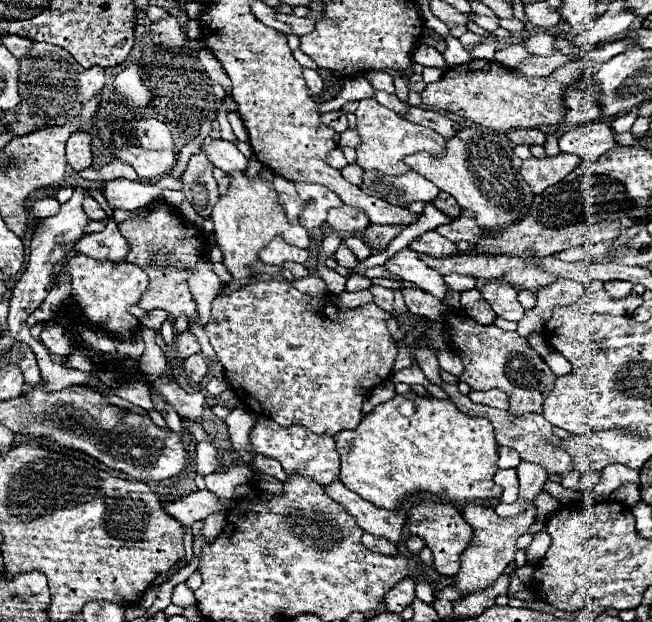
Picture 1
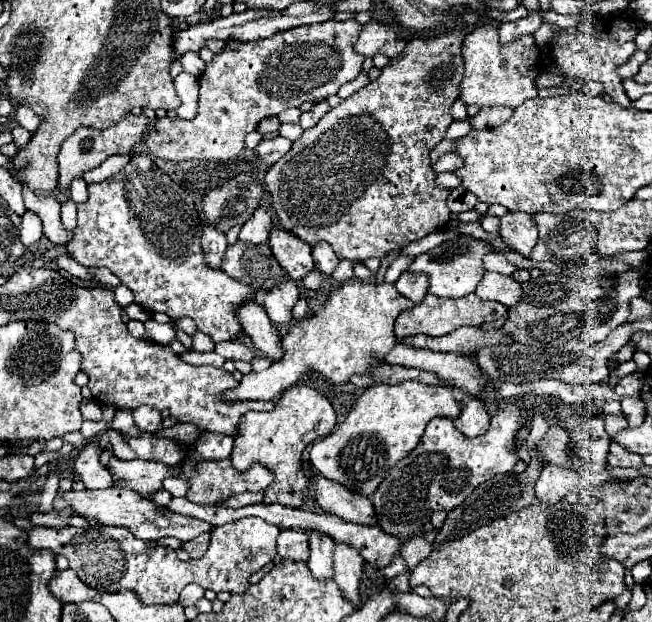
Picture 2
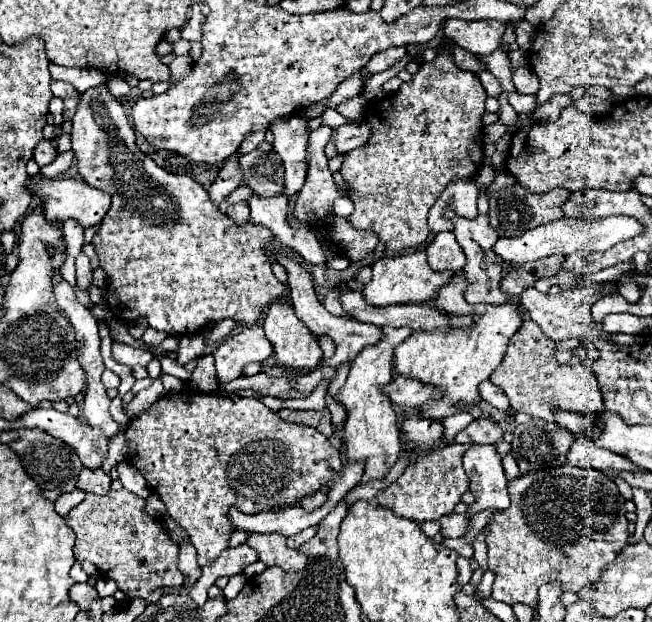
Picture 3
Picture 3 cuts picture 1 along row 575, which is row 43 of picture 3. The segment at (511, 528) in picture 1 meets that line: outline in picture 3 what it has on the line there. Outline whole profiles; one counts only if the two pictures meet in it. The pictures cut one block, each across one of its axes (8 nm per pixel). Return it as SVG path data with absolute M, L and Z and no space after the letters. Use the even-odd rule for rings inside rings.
M446 20L444 34L452 38L460 48L476 54L488 56L500 48L502 36L506 26L496 20L480 20L480 22L466 22L466 20Z

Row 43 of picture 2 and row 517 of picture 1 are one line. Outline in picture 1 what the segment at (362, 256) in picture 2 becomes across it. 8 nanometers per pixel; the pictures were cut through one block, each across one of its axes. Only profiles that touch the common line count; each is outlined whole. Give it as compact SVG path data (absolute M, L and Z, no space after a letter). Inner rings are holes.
M418 498L416 504L408 512L406 528L410 530L412 536L420 536L426 540L426 546L434 554L434 568L442 576L456 574L456 570L460 568L460 556L468 546L472 546L472 538L474 538L474 530L462 518L460 510L454 504L436 502L436 498Z

